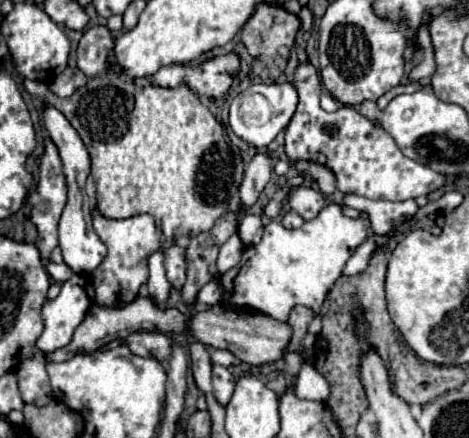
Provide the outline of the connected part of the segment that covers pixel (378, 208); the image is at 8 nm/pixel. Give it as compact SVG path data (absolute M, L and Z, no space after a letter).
M353 193L343 195L343 205L367 213L375 235L389 233L393 227L411 219L419 211L419 205L415 203L415 199L391 203L391 201L373 201L373 199L367 199L367 197L353 195Z

